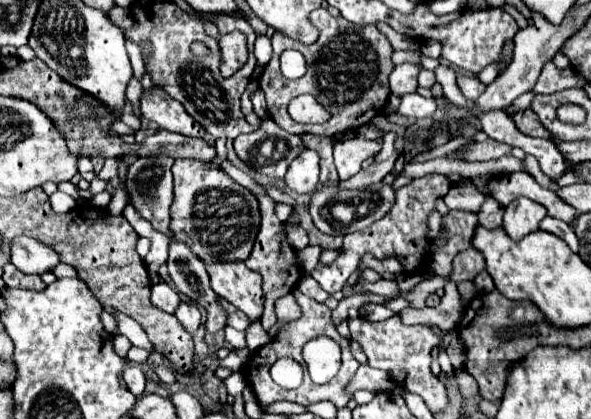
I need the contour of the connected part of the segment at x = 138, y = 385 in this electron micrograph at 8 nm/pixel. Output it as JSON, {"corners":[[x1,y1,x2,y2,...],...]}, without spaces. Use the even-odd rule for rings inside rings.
{"corners":[[127,366,123,370,123,380,127,384,127,388,139,398,145,392,145,376,141,372,139,366]]}

